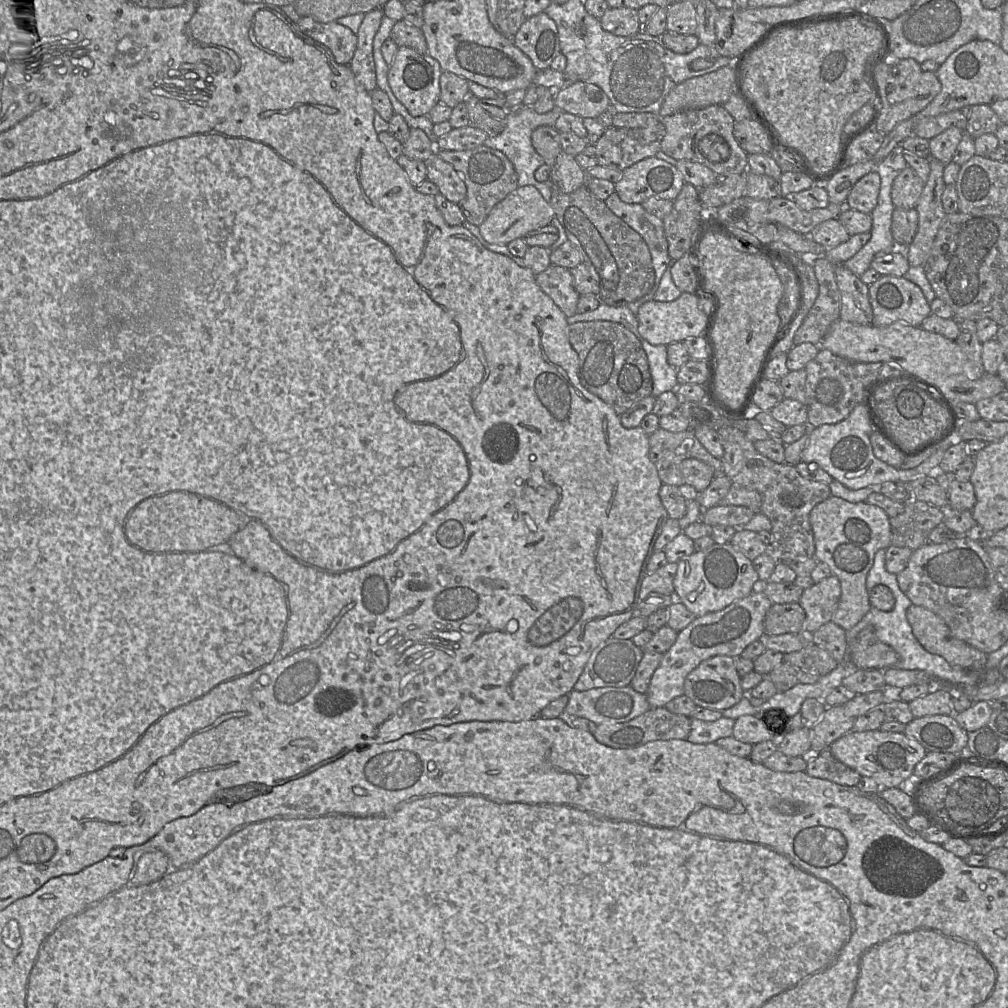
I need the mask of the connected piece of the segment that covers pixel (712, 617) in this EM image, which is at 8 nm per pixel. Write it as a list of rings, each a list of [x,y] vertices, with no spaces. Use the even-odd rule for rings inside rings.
[[[763,591],[752,592],[729,606],[706,615],[696,617],[686,628],[678,632],[672,647],[654,671],[646,697],[652,708],[664,707],[671,700],[685,694],[684,682],[690,671],[703,660],[724,655],[741,656],[744,649],[764,635],[764,618],[772,603]]]

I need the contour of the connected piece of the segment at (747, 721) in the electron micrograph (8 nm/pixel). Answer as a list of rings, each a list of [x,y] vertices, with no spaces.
[[[743,715],[735,719],[732,736],[738,741],[755,745],[764,741],[777,740],[778,735],[785,733],[785,729],[779,731],[780,726],[769,722],[770,717],[764,719],[766,723],[755,715]]]

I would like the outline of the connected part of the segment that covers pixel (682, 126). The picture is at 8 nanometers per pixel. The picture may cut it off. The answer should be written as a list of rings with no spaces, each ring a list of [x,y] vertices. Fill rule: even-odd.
[[[722,105],[680,111],[661,117],[660,122],[666,129],[660,151],[668,156],[702,164],[719,176],[745,174],[748,171],[748,154],[735,140],[735,121]]]

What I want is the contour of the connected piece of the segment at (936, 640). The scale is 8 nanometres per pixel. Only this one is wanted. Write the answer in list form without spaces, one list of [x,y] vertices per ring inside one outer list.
[[[911,604],[907,608],[906,618],[913,635],[928,652],[943,657],[952,666],[983,670],[987,654],[955,638],[937,614]]]

